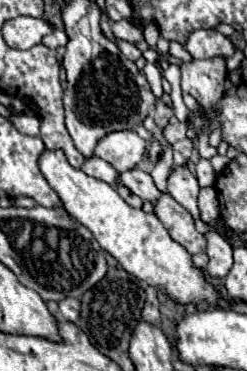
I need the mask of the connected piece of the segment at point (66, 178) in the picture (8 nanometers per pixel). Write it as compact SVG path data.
M45 150L39 158L39 168L51 188L59 194L65 204L65 210L81 222L91 234L97 238L99 246L109 252L129 274L135 278L163 288L173 300L187 304L187 302L207 302L207 304L221 304L217 288L205 280L203 272L191 264L191 254L177 244L163 222L155 214L147 214L145 210L131 208L115 188L109 184L87 176L83 170L71 168L65 160L61 150L49 152Z

